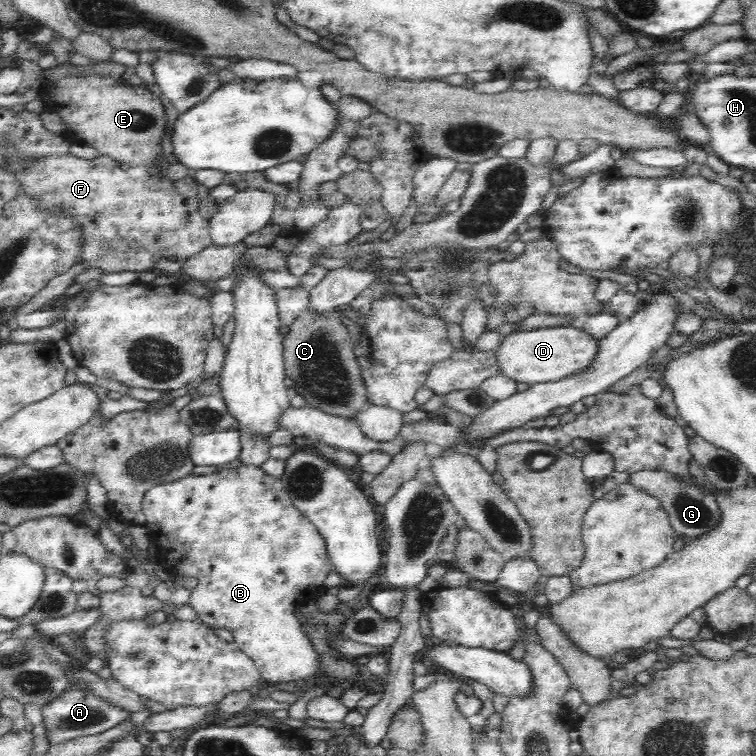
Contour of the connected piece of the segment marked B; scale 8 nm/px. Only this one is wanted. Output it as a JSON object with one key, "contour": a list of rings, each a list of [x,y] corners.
{"contour":[[[244,463],[214,474],[190,474],[149,488],[142,500],[142,512],[149,540],[156,546],[160,562],[177,579],[190,576],[198,580],[188,604],[201,622],[232,634],[234,644],[254,661],[262,685],[304,680],[317,670],[320,672],[317,653],[302,632],[294,609],[296,600],[304,596],[313,598],[325,588],[331,562],[323,537],[294,506],[281,479],[268,476],[261,466]]]}

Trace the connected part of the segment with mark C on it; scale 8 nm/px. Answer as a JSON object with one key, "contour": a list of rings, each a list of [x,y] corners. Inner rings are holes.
{"contour":[[[310,308],[304,310],[284,336],[283,361],[286,376],[292,379],[292,395],[302,395],[306,405],[322,412],[350,419],[364,410],[369,401],[360,365],[352,351],[350,328],[342,322],[346,316],[340,309],[326,314]]]}

